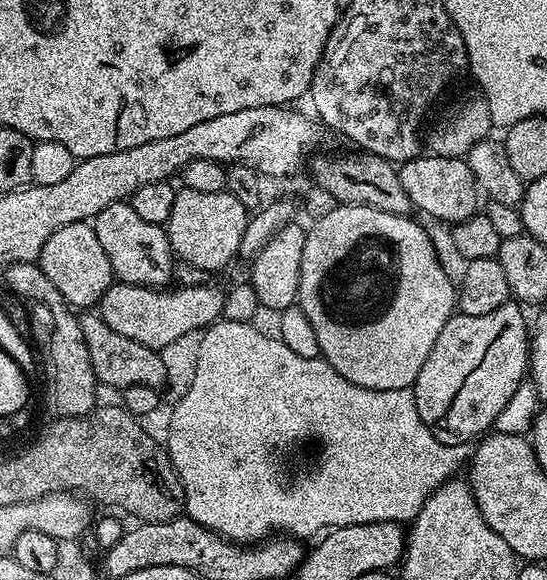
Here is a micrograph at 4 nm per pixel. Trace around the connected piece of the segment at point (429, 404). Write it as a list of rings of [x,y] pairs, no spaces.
[[[516,301],[504,302],[495,312],[487,312],[487,316],[467,316],[454,313],[449,323],[439,332],[439,340],[435,340],[435,348],[423,360],[423,368],[412,384],[415,396],[415,408],[419,408],[419,416],[423,424],[444,446],[464,447],[465,442],[472,443],[480,439],[490,429],[489,426],[509,406],[509,401],[517,394],[517,389],[527,378],[529,369],[529,338],[527,337],[527,318]]]

